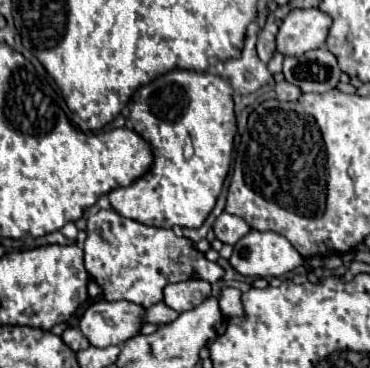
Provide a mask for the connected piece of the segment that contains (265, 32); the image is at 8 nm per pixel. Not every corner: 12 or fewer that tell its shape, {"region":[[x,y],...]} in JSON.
{"region":[[270,16],[258,34],[258,56],[268,64],[276,52],[278,24]]}

